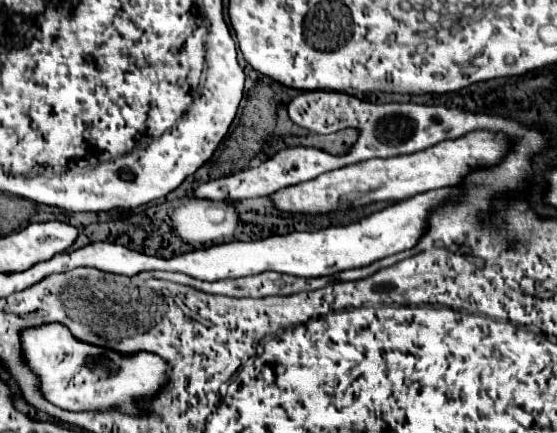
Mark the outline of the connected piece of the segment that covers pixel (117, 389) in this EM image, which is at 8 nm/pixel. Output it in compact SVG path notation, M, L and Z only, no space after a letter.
M63 324L23 330L21 344L29 366L39 374L45 398L65 410L107 410L113 406L121 412L139 416L141 410L137 400L151 398L159 388L163 388L163 382L167 382L169 366L165 366L159 356L139 352L139 356L121 358L121 354L115 354L113 350L77 342Z

